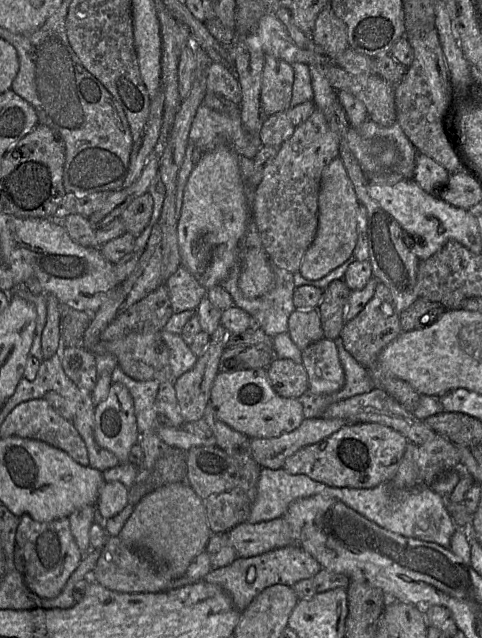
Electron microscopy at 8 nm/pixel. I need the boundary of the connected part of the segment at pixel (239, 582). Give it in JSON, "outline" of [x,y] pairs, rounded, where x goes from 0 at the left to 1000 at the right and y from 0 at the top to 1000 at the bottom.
{"outline":[[[598,854],[527,873],[492,875],[477,886],[440,893],[423,904],[423,911],[456,918],[473,929],[490,955],[504,958],[546,925],[577,915],[606,920],[624,909],[647,908],[666,893],[668,889],[664,884],[643,868],[633,865],[618,854]]]}

